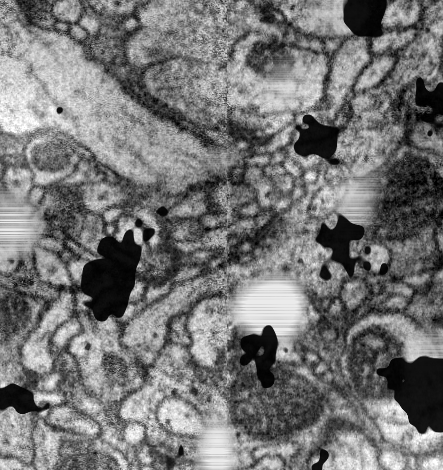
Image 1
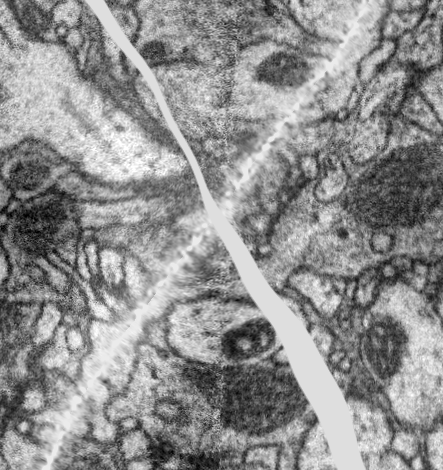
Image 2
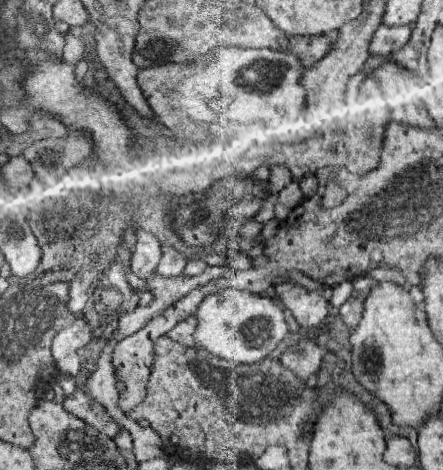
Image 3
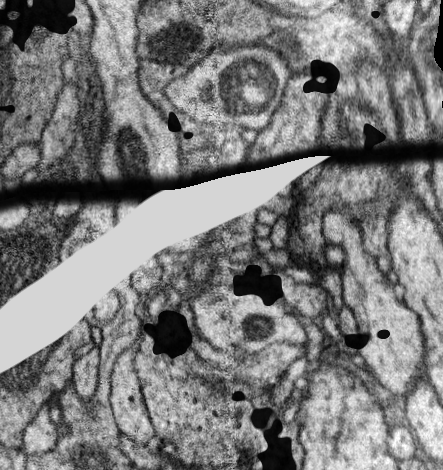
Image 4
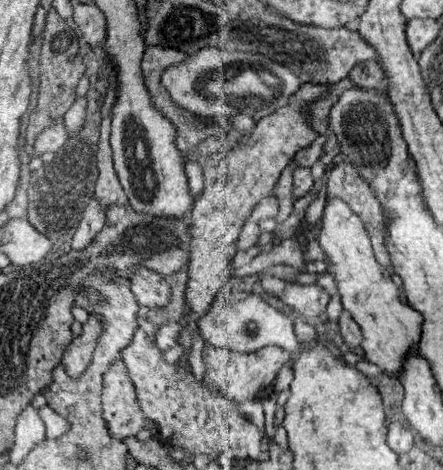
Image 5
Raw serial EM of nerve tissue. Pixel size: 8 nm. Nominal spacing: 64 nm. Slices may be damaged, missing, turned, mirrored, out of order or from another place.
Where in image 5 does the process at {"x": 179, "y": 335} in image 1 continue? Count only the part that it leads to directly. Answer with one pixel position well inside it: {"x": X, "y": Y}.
{"x": 168, "y": 337}

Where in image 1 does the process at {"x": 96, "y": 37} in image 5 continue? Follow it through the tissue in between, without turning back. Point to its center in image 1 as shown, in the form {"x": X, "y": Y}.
{"x": 70, "y": 9}

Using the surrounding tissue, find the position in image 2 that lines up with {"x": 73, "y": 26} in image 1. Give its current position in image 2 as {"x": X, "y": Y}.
{"x": 70, "y": 30}

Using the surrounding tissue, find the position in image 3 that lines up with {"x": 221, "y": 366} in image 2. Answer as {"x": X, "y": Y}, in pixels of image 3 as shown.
{"x": 234, "y": 362}

